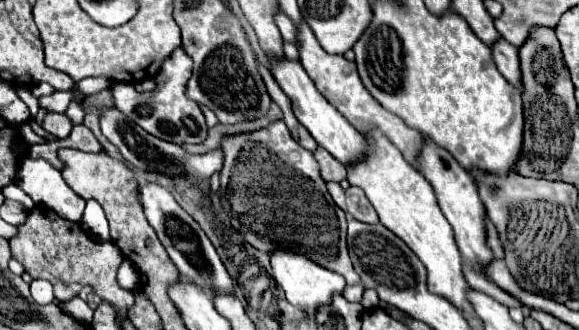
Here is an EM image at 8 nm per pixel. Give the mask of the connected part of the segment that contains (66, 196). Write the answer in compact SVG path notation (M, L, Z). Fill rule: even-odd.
M29 156L23 158L17 186L21 186L37 206L51 208L65 220L79 222L83 216L85 200L65 184L61 172L47 160L35 160Z

